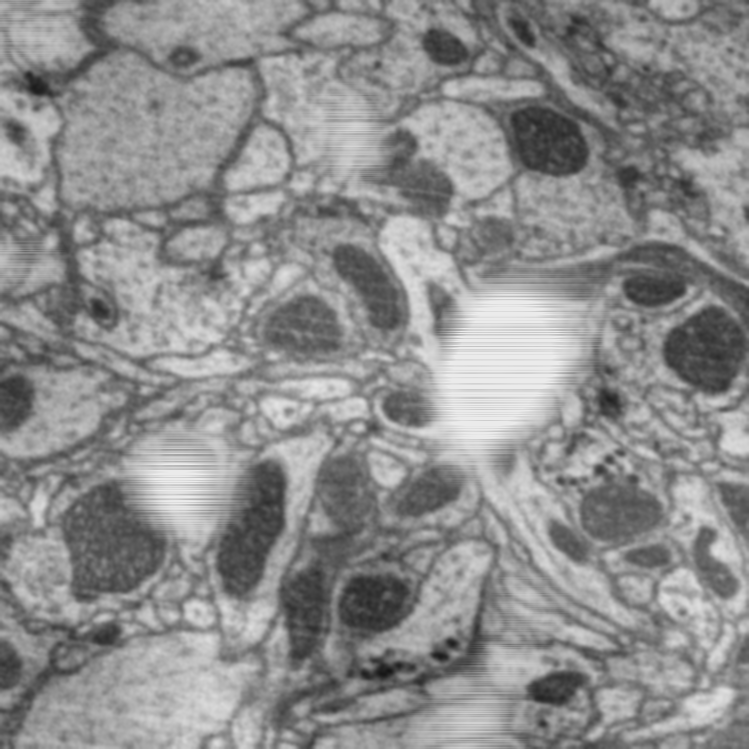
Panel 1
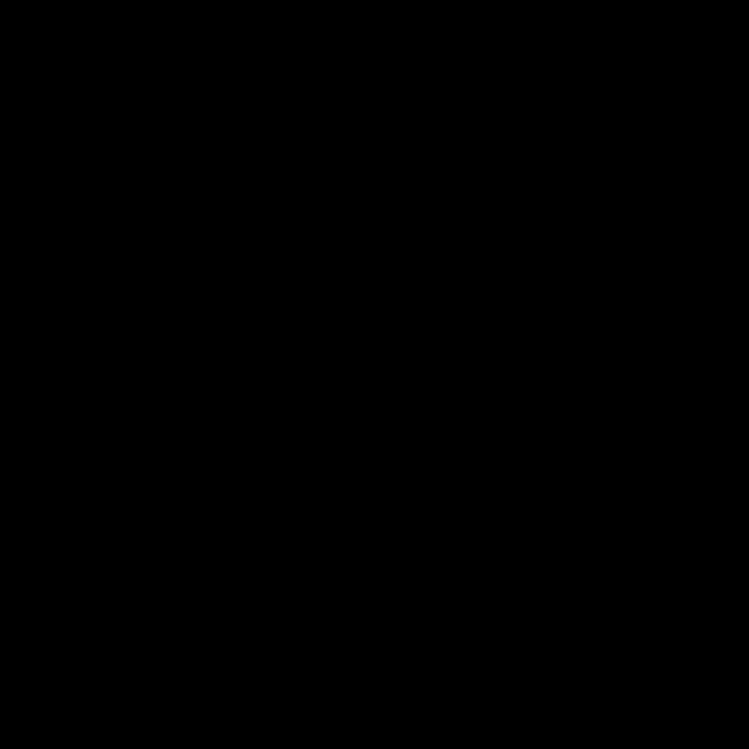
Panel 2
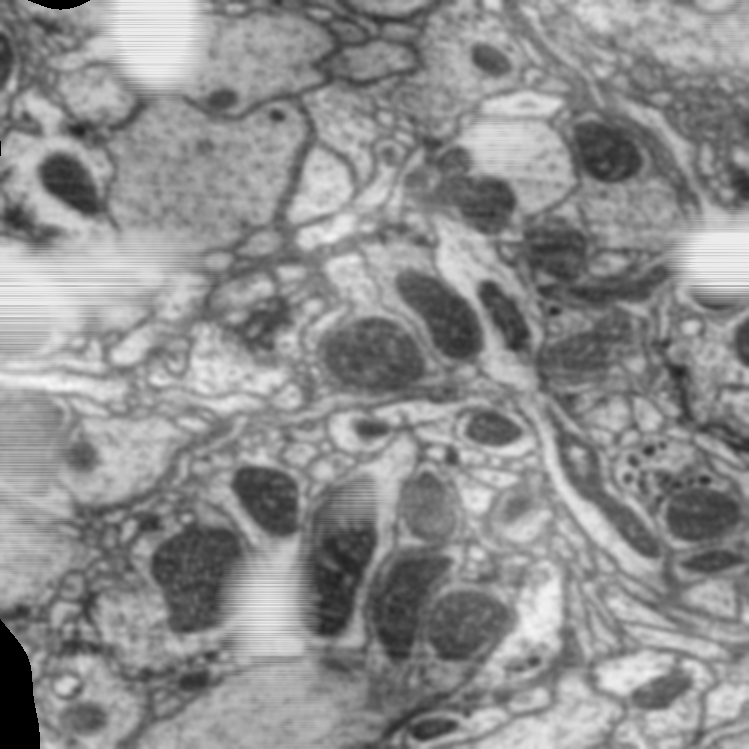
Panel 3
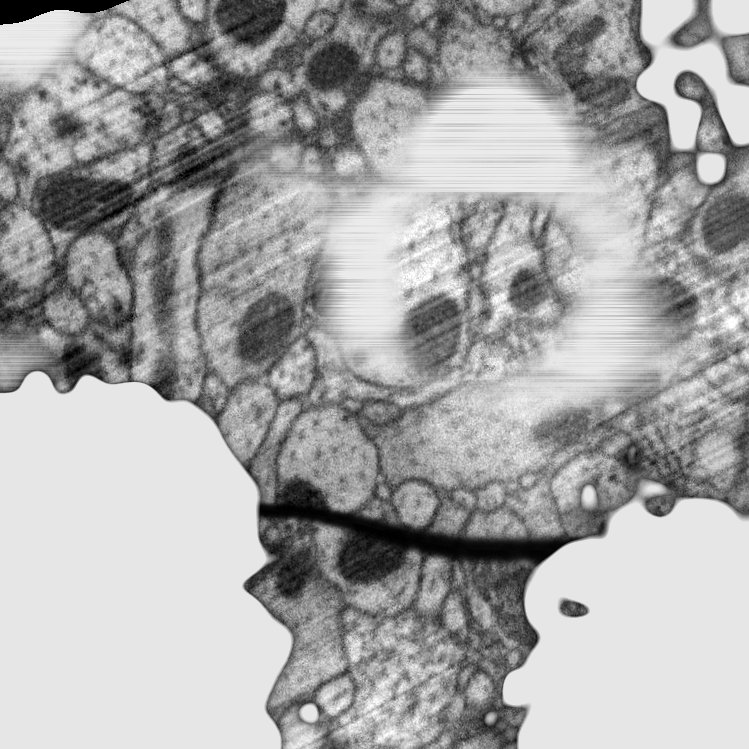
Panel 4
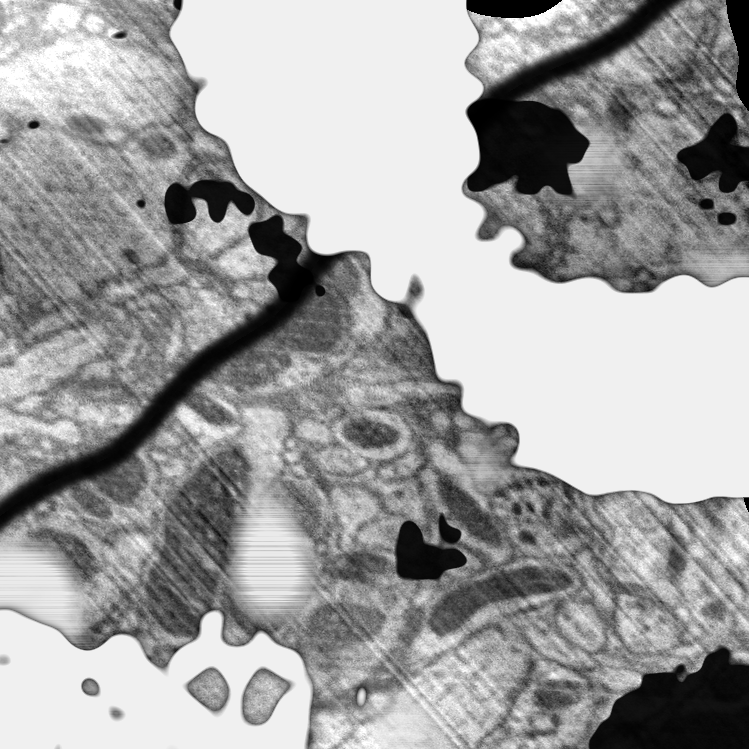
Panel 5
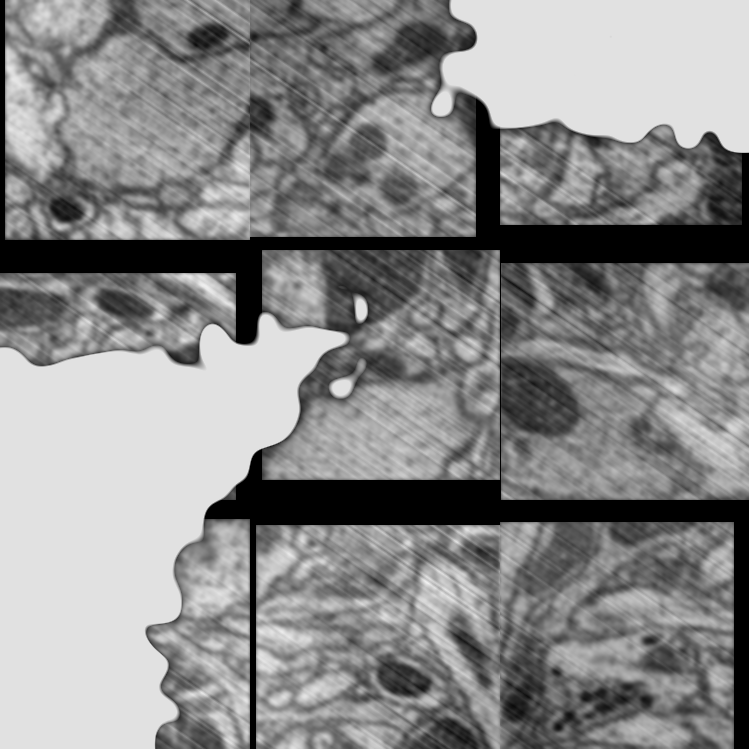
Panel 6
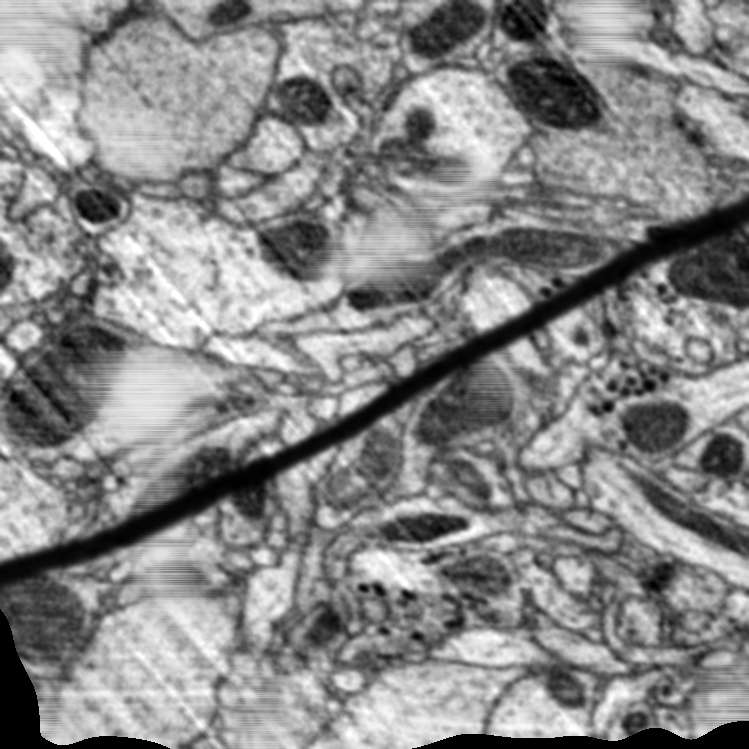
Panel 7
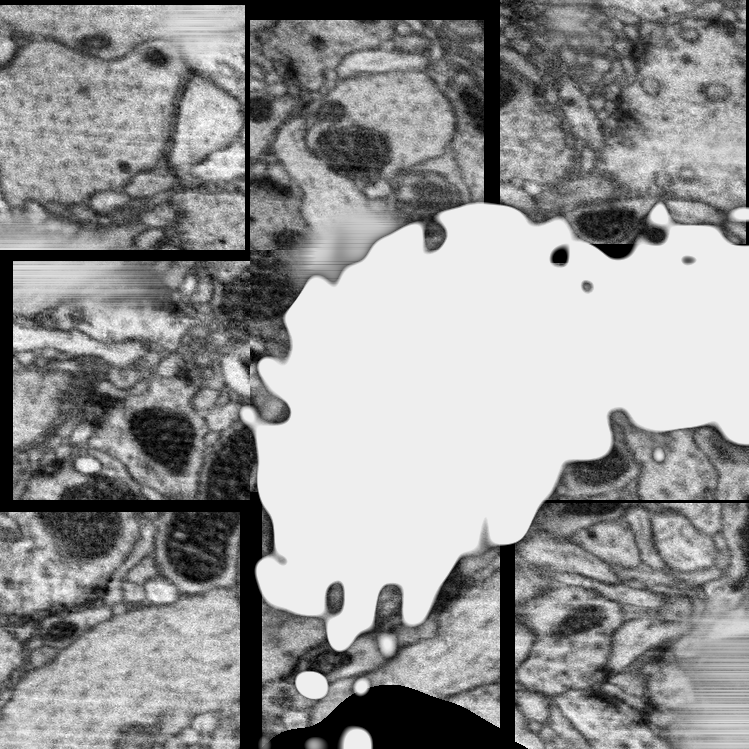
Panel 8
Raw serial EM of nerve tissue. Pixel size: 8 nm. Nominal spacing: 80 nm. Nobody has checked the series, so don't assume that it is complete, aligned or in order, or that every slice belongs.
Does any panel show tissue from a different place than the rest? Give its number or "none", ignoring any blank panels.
4

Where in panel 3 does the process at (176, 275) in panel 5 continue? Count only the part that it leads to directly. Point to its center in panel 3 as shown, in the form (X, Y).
(264, 243)

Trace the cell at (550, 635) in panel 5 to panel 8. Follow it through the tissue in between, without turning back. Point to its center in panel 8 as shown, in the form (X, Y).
(564, 556)

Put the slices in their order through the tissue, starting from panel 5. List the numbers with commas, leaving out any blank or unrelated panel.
5, 8, 3, 1, 6, 7

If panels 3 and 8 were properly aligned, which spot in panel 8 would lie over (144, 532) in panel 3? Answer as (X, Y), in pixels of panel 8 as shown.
(42, 477)

